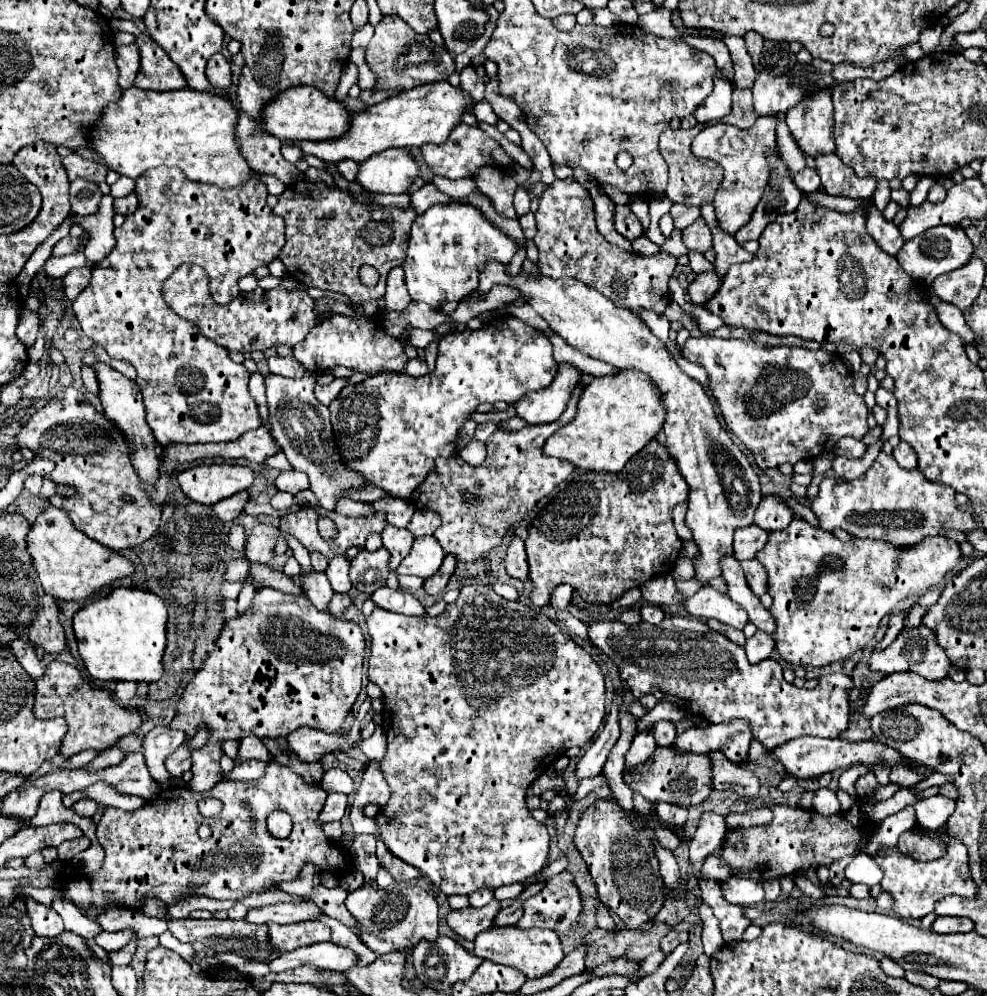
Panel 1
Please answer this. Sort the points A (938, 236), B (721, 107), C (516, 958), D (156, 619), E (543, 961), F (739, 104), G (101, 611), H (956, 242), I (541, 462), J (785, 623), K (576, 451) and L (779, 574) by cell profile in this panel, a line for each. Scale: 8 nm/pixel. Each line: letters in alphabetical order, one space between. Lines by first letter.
A H
B
C E
D G
F
I
J L
K

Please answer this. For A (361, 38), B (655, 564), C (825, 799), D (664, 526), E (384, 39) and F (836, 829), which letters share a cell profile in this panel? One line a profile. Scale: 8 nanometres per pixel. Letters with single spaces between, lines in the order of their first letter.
A
B D
C
E
F

